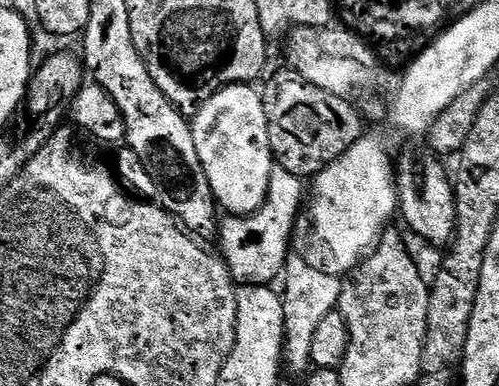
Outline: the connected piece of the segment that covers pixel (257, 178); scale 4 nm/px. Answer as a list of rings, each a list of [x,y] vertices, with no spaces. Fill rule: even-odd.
[[[250,83],[228,85],[219,89],[216,95],[202,102],[193,114],[192,128],[196,136],[196,151],[200,155],[200,163],[204,167],[204,175],[208,175],[208,183],[214,192],[215,202],[227,214],[251,215],[258,212],[268,200],[269,185],[276,166],[274,148],[270,142],[270,119],[268,105]]]

